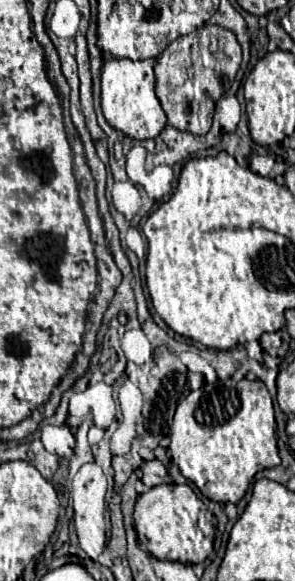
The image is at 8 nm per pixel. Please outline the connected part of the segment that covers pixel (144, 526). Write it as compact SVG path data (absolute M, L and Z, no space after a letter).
M157 485L147 493L137 497L133 511L133 525L139 537L139 543L161 561L179 561L179 563L201 563L213 551L215 527L213 515L195 495L189 485Z

